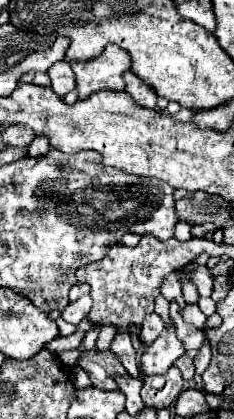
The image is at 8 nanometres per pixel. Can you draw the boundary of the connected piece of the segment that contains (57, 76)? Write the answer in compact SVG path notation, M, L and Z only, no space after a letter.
M59 61L47 73L51 77L51 87L55 87L55 91L59 91L61 97L75 89L75 73L67 61Z

